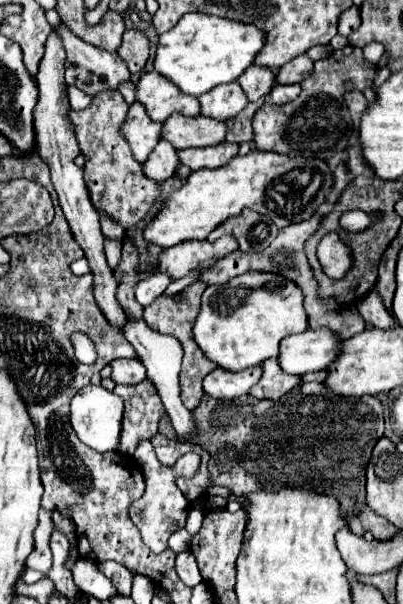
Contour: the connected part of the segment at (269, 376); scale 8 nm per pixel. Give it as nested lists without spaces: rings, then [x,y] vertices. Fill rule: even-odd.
[[[269,358],[261,364],[263,368],[263,376],[261,380],[255,384],[255,388],[251,388],[251,396],[253,398],[267,398],[267,400],[279,400],[283,394],[291,392],[297,384],[299,384],[299,376],[291,376],[285,374],[275,358]]]

